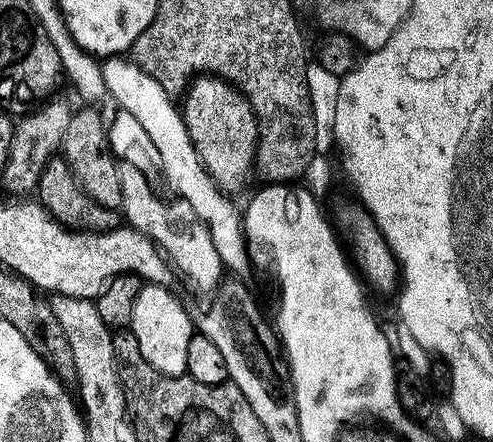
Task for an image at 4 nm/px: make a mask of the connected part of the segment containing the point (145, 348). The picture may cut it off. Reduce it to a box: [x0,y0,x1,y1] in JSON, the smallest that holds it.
[128,284,196,377]

